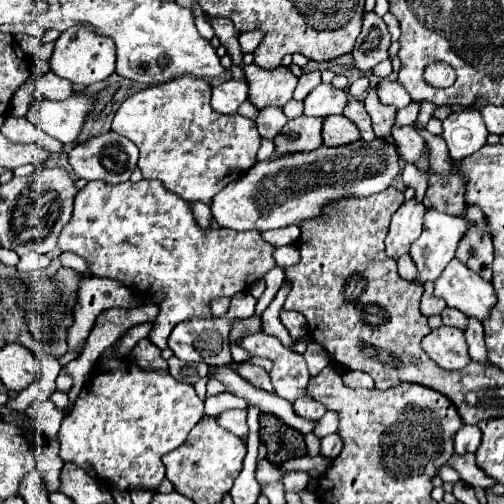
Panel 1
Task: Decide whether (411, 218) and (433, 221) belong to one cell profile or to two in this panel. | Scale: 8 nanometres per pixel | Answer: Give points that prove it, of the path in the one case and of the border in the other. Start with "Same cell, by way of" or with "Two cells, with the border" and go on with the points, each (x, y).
Two cells, with the border (409, 253), (412, 243), (422, 234), (423, 218), (427, 210)

